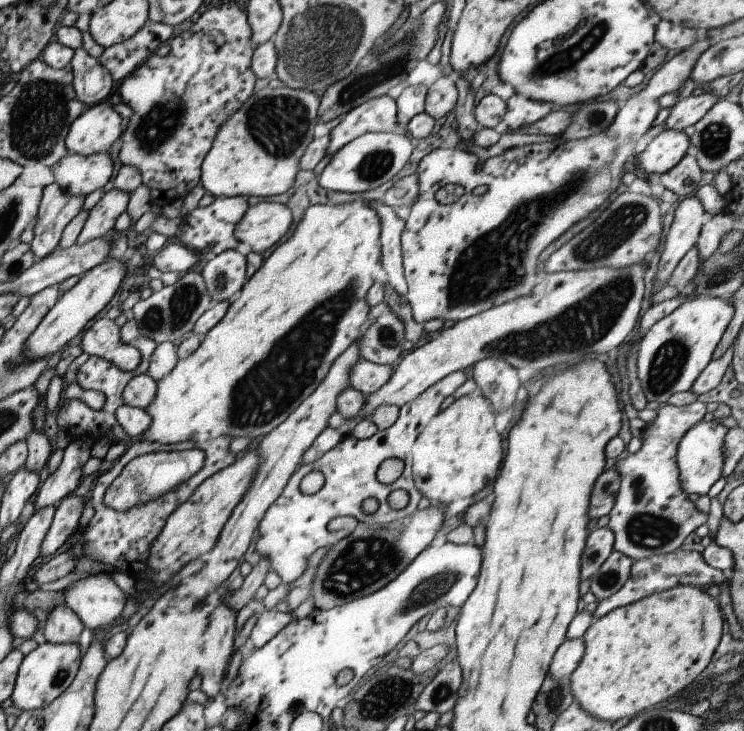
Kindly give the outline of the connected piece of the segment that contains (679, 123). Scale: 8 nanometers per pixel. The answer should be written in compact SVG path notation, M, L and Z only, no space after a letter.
M700 91L696 96L678 100L669 111L667 118L662 122L663 128L681 130L693 126L718 101L719 96L711 91Z

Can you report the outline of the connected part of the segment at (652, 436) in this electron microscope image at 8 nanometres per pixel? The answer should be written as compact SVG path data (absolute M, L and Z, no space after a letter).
M698 398L685 406L659 408L655 420L643 430L639 450L611 463L620 480L606 526L613 534L612 550L631 560L673 552L697 526L705 524L706 514L695 509L688 495L681 490L675 458L677 444L689 428L703 420L705 412L705 403Z

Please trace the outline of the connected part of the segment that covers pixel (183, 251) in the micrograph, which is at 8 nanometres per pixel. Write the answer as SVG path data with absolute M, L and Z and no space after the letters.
M179 243L167 244L153 255L153 265L159 272L176 272L177 276L191 270L203 252L195 252Z

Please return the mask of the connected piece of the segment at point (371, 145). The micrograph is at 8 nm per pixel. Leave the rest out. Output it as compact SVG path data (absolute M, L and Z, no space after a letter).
M367 132L350 140L333 154L317 177L318 185L335 192L367 192L389 182L409 160L410 136L407 133Z

